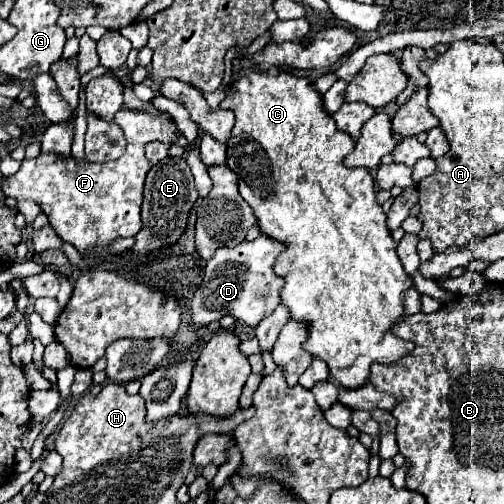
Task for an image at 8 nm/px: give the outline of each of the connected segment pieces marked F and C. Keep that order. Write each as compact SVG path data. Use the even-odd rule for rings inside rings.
M122 108L114 116L114 122L124 130L124 136L128 140L128 154L122 154L118 162L76 162L74 156L46 152L34 160L22 160L22 166L14 176L2 178L4 196L16 198L18 202L32 200L40 204L56 234L62 240L74 244L78 250L104 246L114 238L138 234L142 228L142 186L150 166L148 158L144 156L144 146L148 140L172 142L176 134L176 124L168 114L154 118L146 112Z
M272 66L272 72L252 72L252 70L244 70L242 76L238 76L232 82L232 88L226 92L226 98L220 102L220 108L228 108L236 114L236 124L230 132L230 140L228 140L228 154L226 154L226 164L228 168L238 176L238 184L240 184L240 194L242 198L252 206L254 214L256 214L256 222L260 226L260 230L276 240L282 240L288 244L288 250L284 254L280 254L280 258L274 264L274 272L278 276L284 278L284 286L280 292L282 304L286 304L290 308L290 314L294 320L306 320L310 324L310 332L308 332L308 340L304 342L304 350L308 350L312 356L324 360L330 368L330 376L346 388L356 388L368 382L368 374L370 374L370 364L372 362L382 362L382 364L392 364L398 358L402 358L406 352L412 350L412 344L396 338L390 332L390 326L396 324L402 316L406 314L414 314L420 312L420 294L416 290L412 290L412 276L408 276L402 268L400 258L396 256L396 244L390 236L390 232L386 230L384 224L384 210L382 206L376 202L376 192L374 192L374 180L370 176L368 170L348 170L342 162L344 158L352 152L354 148L354 140L350 138L350 134L342 132L336 128L336 124L332 122L332 116L324 110L322 104L322 96L318 94L318 90L310 84L308 78L300 78L292 72L282 72L280 68Z

